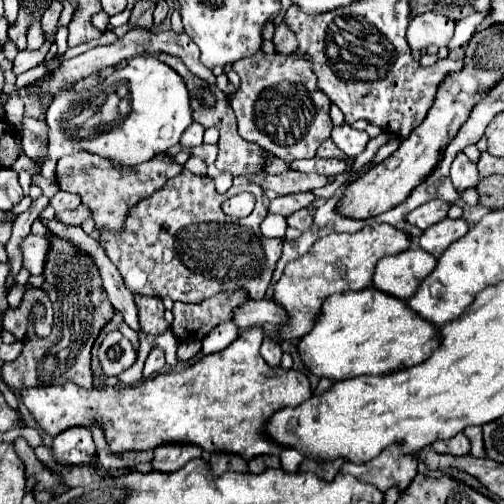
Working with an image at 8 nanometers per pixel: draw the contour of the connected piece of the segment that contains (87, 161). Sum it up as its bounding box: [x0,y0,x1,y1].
[56,152,182,228]

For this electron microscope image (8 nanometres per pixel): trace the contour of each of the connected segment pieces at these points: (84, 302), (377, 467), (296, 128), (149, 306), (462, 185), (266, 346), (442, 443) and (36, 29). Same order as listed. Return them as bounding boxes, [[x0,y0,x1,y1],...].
[[2,232,114,390],[342,444,418,494],[232,54,332,162],[136,296,170,334],[450,154,480,192],[262,340,282,368],[432,434,470,456],[27,22,44,50]]

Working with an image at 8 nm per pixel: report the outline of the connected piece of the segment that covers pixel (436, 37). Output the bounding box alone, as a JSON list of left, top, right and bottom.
[408,12,454,50]

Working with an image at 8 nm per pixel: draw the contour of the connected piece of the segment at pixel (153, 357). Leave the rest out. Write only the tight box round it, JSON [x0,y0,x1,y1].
[144,348,166,378]

